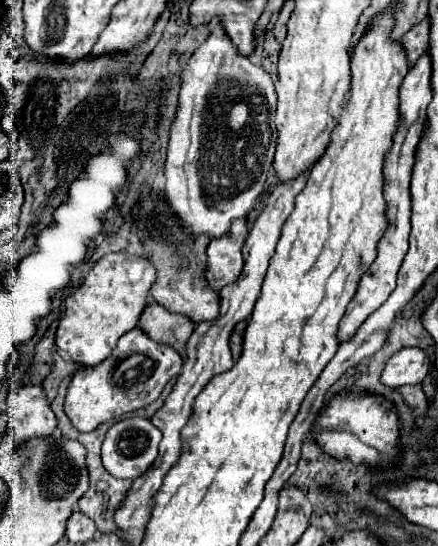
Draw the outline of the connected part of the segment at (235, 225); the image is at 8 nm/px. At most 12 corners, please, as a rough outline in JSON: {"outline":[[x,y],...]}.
{"outline":[[246,219],[210,239],[206,281],[216,293],[240,277]]}

